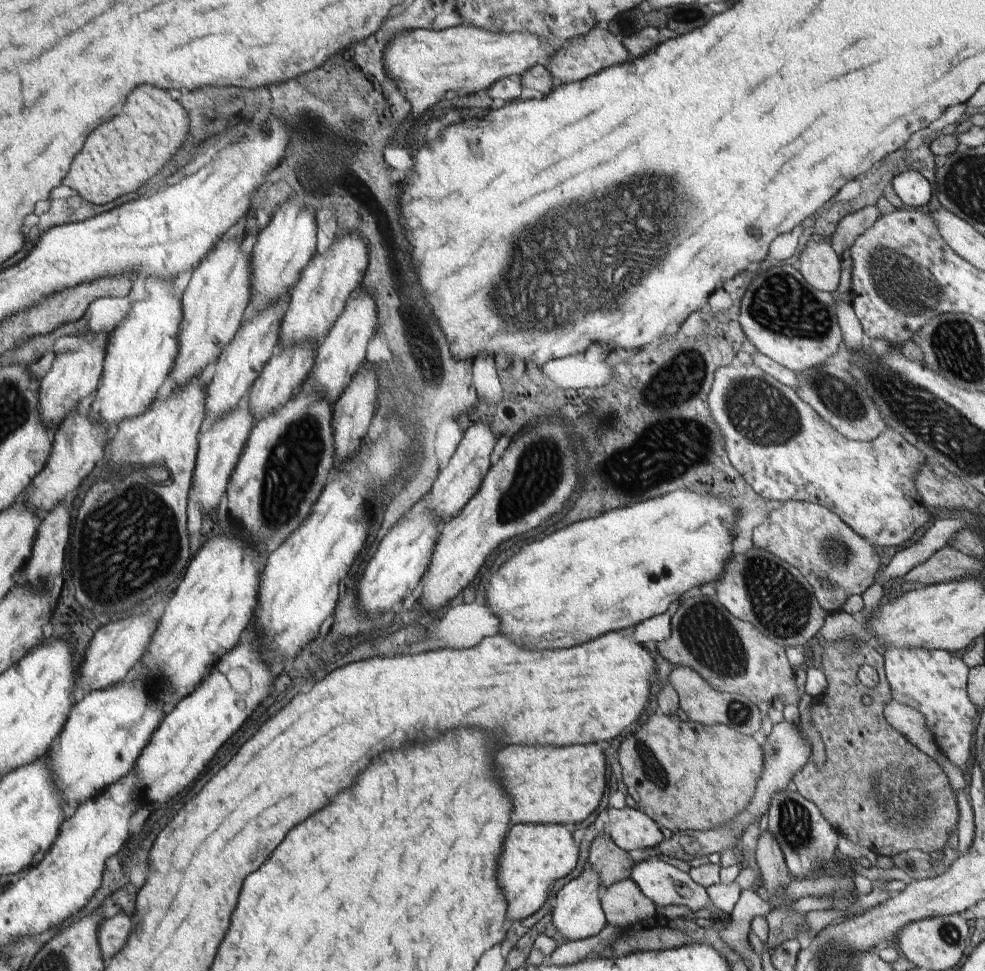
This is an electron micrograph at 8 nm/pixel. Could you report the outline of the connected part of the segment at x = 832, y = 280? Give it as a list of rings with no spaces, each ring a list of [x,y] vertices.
[[[813,237],[800,254],[798,269],[810,286],[832,293],[841,282],[841,261],[827,239]]]

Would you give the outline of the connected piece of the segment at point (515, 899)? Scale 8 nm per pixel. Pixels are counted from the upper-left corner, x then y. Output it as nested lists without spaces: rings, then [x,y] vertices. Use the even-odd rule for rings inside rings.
[[[511,825],[498,860],[498,884],[505,896],[507,918],[519,921],[532,916],[547,899],[548,886],[568,876],[576,866],[579,848],[572,839],[572,827],[565,825]]]

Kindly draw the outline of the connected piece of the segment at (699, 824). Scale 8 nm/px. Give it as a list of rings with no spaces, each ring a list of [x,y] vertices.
[[[676,714],[651,715],[636,732],[623,739],[618,754],[623,780],[638,808],[660,828],[664,828],[664,832],[672,833],[708,831],[742,818],[742,812],[749,806],[764,768],[763,748],[753,737],[740,734],[725,724],[685,722]]]

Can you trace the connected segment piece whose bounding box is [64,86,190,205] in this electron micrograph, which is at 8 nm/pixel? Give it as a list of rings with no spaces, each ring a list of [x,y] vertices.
[[[140,86],[132,92],[128,108],[124,108],[116,120],[110,120],[104,128],[92,132],[88,148],[76,156],[76,164],[72,164],[72,172],[68,172],[64,184],[94,204],[111,203],[124,194],[136,192],[165,164],[169,164],[182,142],[186,142],[188,130],[190,118],[180,102],[176,102],[166,90]]]

